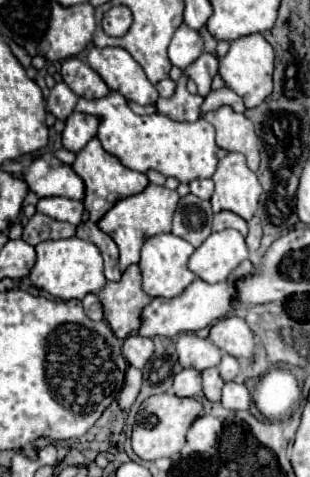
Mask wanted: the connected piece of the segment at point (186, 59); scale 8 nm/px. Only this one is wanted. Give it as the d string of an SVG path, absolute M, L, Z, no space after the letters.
M185 23L175 31L169 45L169 59L173 65L185 69L203 53L203 39L199 31L187 27Z

